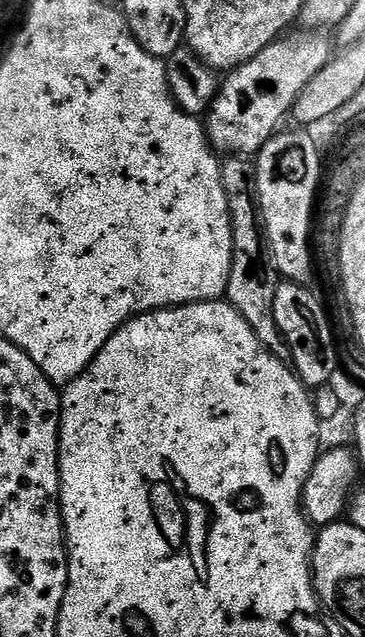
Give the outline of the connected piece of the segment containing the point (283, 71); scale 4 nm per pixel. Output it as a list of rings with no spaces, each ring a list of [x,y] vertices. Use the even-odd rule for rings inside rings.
[[[320,31],[305,32],[305,37],[296,37],[293,41],[281,39],[272,45],[266,46],[261,53],[254,55],[246,63],[231,70],[223,78],[220,92],[212,100],[212,108],[206,113],[206,132],[208,143],[220,155],[255,155],[271,137],[276,136],[284,116],[291,114],[296,107],[298,95],[302,95],[305,87],[326,67],[334,56],[333,42],[327,41]]]

